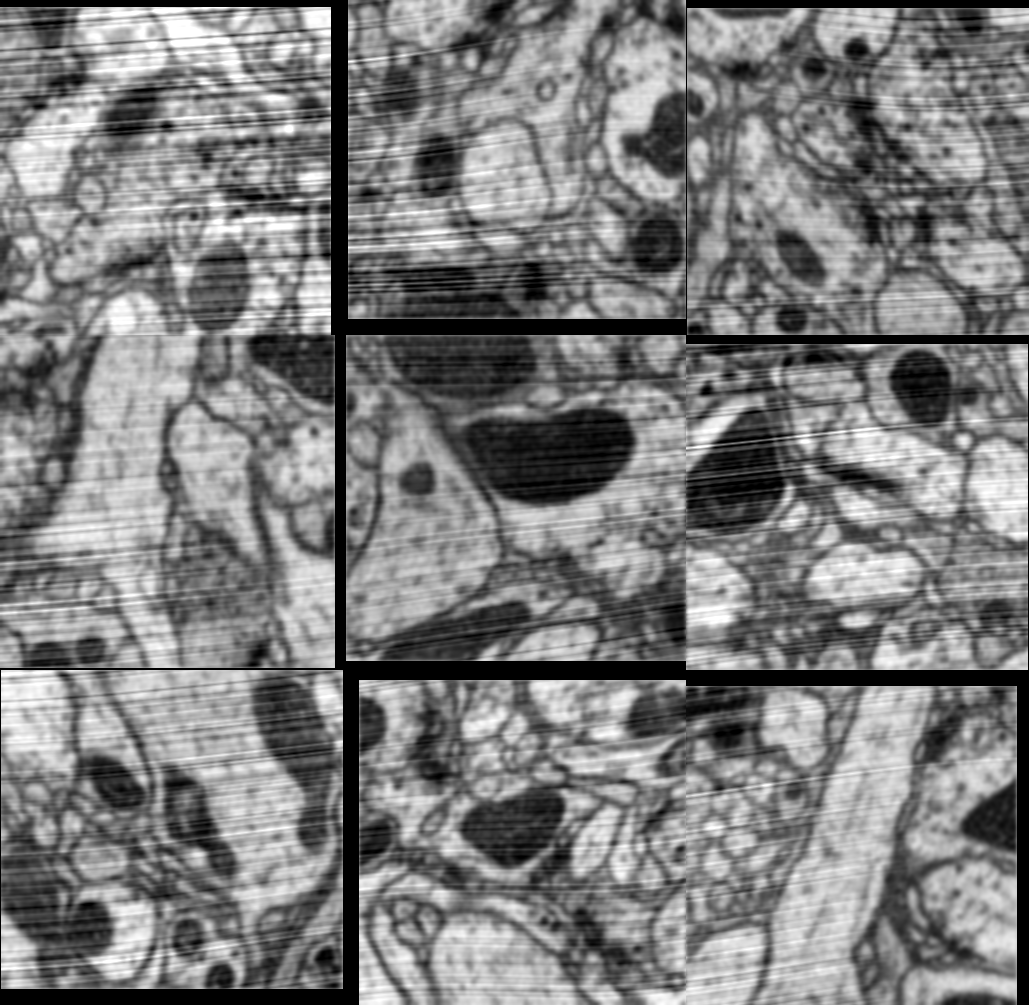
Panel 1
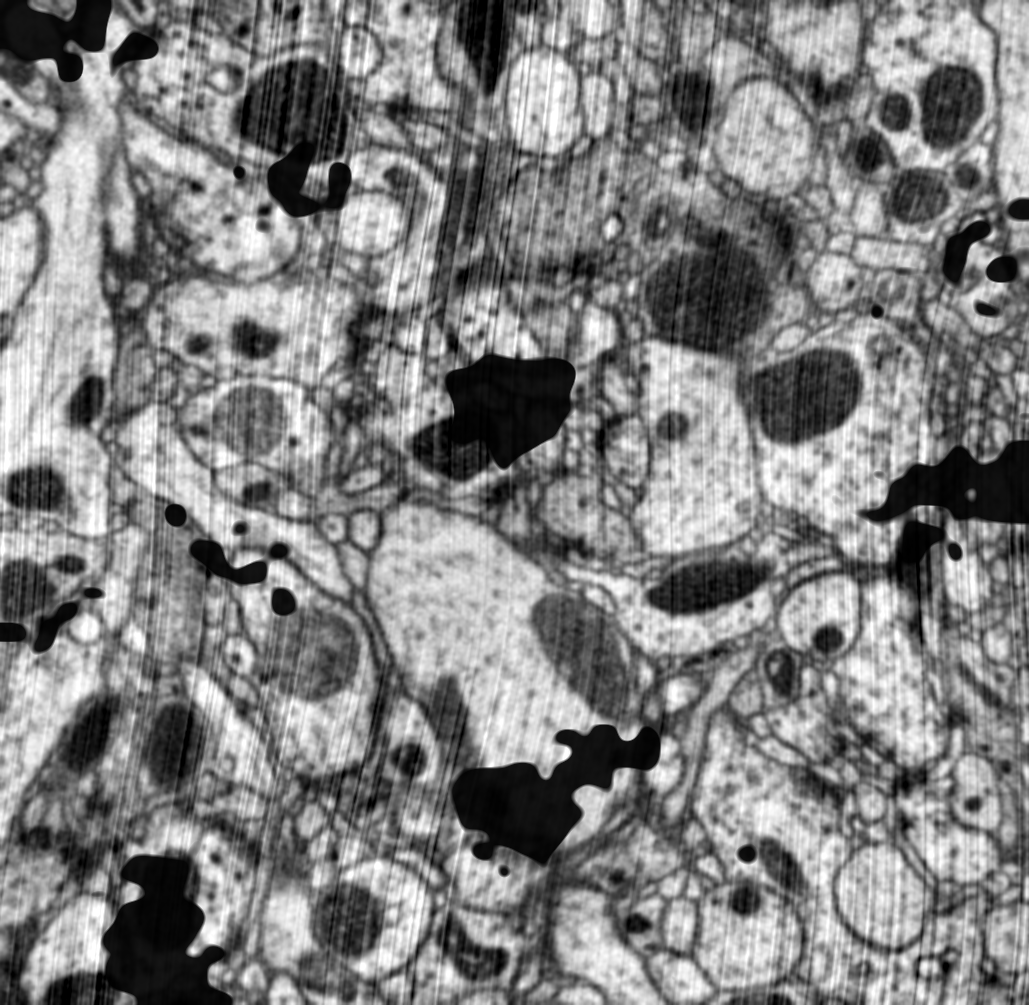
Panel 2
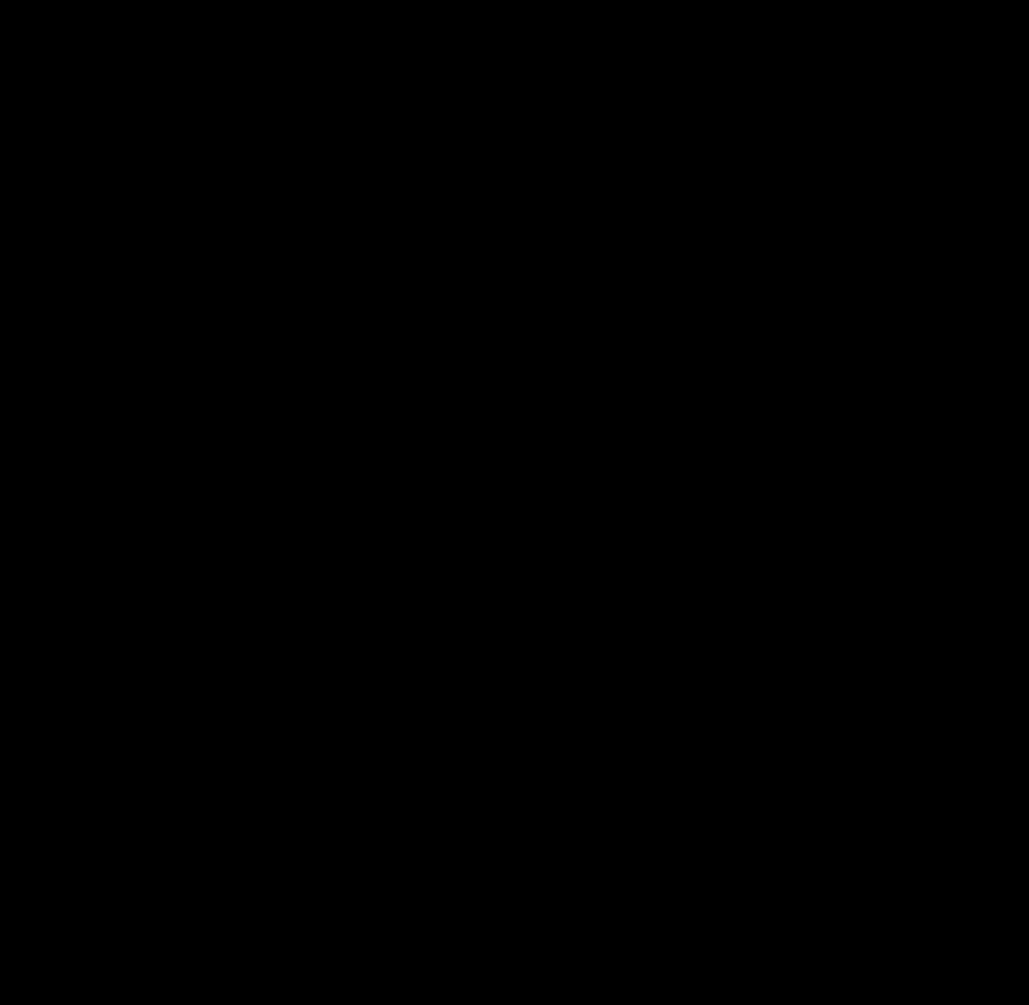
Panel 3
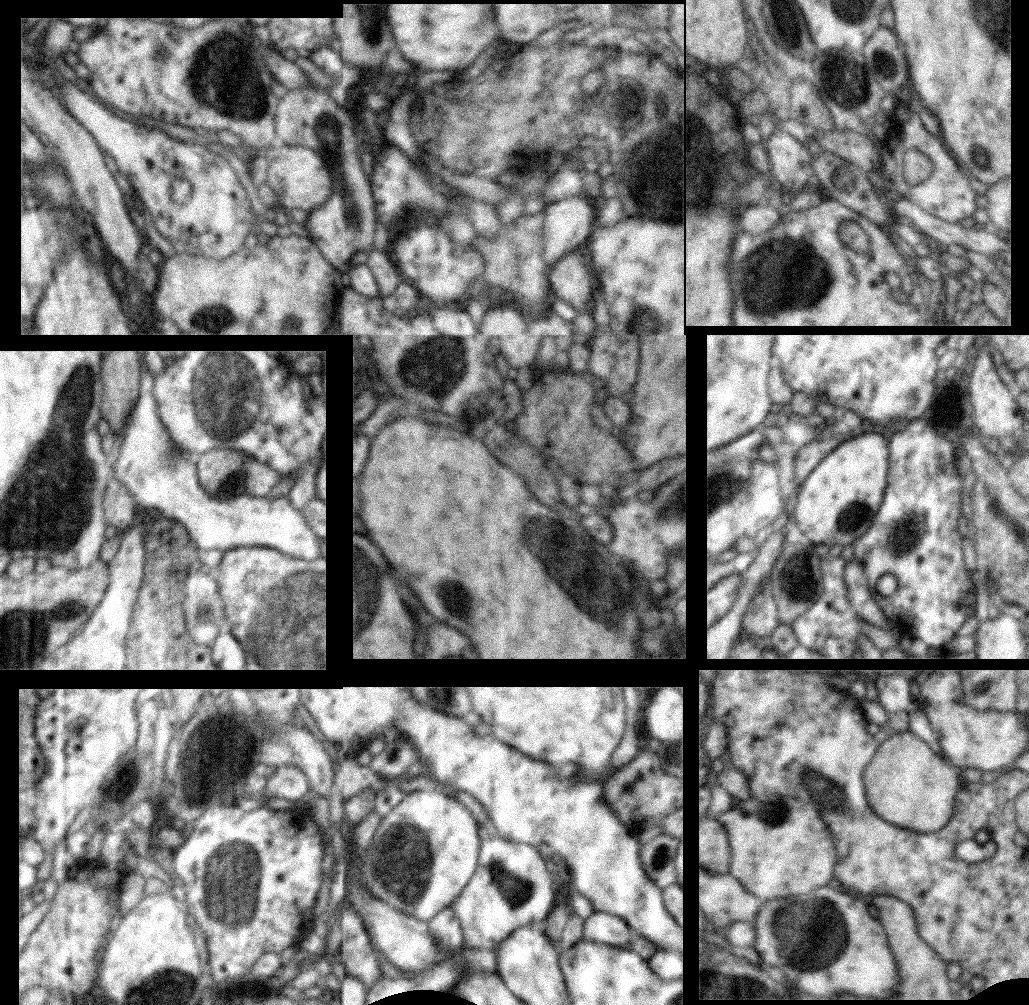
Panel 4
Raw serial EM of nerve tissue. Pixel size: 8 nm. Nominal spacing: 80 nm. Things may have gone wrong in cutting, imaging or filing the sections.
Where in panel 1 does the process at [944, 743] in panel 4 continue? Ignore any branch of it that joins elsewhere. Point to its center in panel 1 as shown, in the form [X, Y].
[973, 254]

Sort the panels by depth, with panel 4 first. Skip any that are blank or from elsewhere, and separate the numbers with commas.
4, 2, 1

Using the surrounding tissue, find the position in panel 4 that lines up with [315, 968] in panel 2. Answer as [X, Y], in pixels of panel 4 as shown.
[376, 913]

